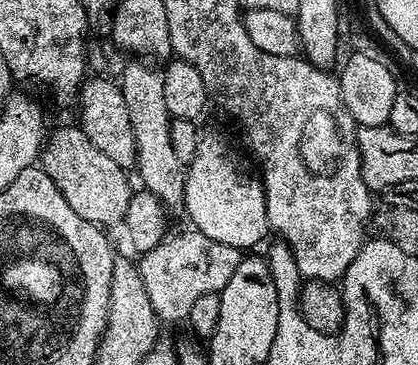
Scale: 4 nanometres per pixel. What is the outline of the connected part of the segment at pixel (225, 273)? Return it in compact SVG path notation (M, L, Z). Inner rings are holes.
M188 230L168 236L155 249L144 252L137 263L152 308L162 322L182 322L188 318L196 298L209 292L220 294L243 258L240 248L213 241L199 230Z

